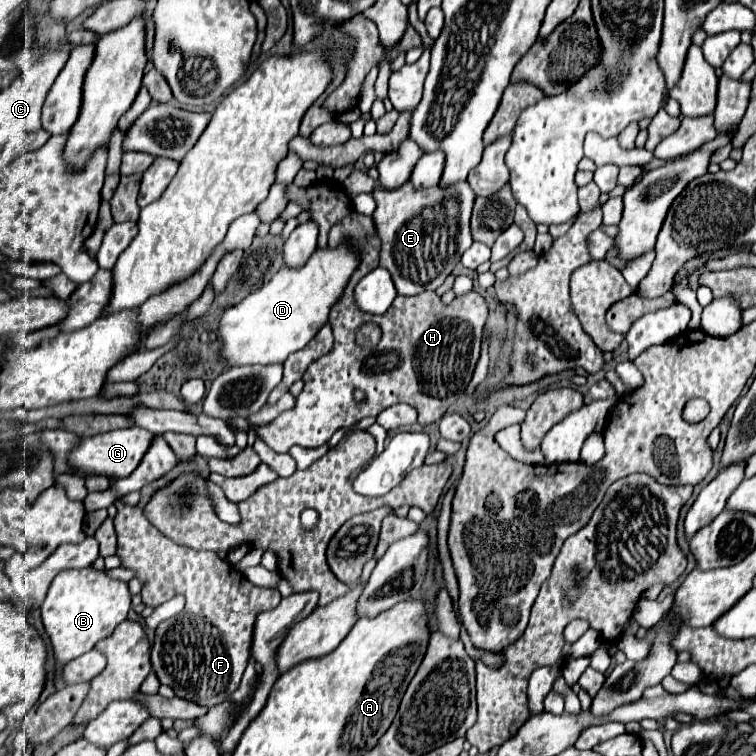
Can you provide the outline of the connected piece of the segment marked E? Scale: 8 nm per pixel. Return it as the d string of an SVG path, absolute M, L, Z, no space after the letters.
M407 181L399 189L375 187L373 197L377 203L373 219L377 235L383 241L379 265L391 273L399 295L413 297L423 291L435 291L473 243L469 231L473 189L467 181L429 189L415 189Z

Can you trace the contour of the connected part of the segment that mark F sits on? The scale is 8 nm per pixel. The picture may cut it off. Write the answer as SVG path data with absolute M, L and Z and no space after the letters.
M123 497L115 499L115 507L117 507L115 529L117 529L117 541L119 541L117 555L121 557L123 567L135 569L137 579L143 583L143 605L161 605L173 599L175 595L185 597L185 609L179 615L159 623L159 627L155 629L151 663L159 683L169 685L177 697L197 705L215 707L227 701L239 687L245 665L249 663L255 619L261 611L267 611L279 605L281 601L279 591L251 585L237 567L219 559L213 551L197 551L167 539L147 521L143 507L127 505Z

